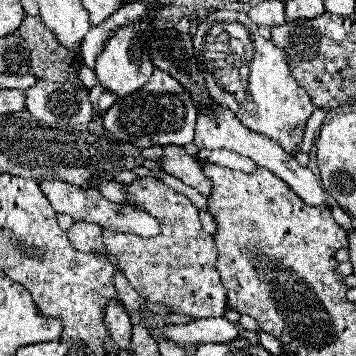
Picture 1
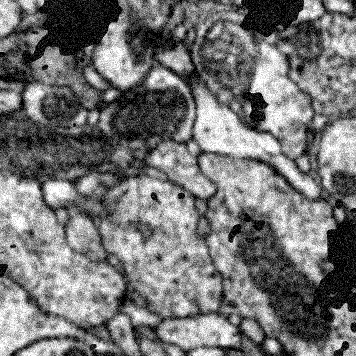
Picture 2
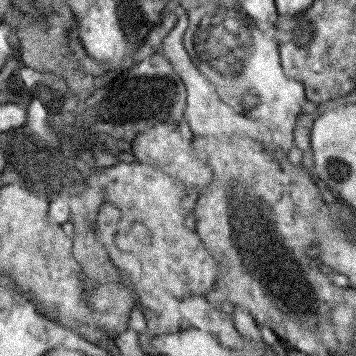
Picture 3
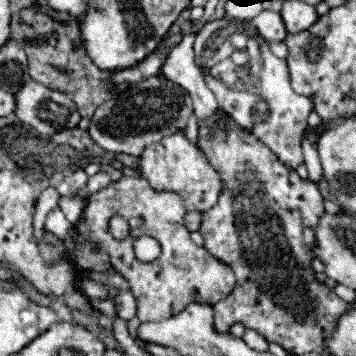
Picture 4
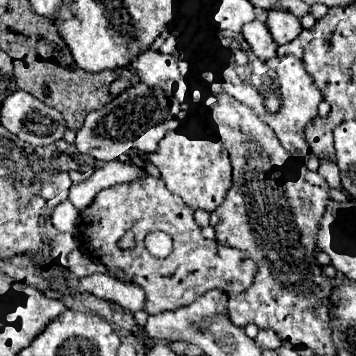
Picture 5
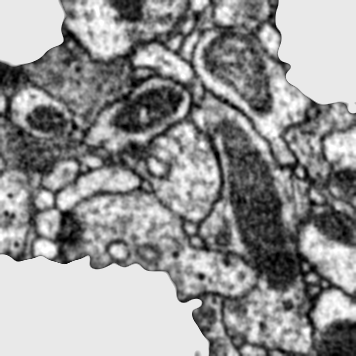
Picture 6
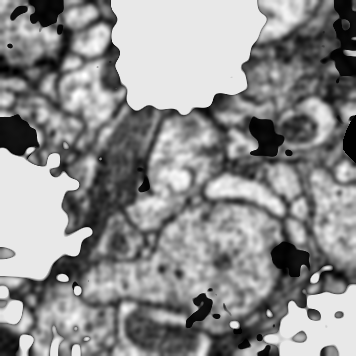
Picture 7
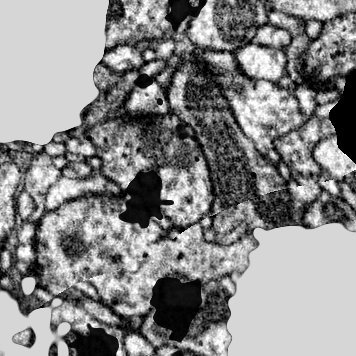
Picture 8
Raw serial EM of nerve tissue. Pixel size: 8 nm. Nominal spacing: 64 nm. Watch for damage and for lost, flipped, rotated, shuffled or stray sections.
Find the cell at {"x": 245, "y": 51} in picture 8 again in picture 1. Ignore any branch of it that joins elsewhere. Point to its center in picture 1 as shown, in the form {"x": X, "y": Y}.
{"x": 271, "y": 13}

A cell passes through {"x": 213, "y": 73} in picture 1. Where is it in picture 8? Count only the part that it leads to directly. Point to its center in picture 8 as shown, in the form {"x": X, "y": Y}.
{"x": 265, "y": 112}

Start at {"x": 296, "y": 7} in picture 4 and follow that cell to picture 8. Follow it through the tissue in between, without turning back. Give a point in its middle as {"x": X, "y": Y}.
{"x": 269, "y": 35}

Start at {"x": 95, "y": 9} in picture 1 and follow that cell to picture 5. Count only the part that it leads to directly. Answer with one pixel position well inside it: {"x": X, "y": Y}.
{"x": 47, "y": 0}

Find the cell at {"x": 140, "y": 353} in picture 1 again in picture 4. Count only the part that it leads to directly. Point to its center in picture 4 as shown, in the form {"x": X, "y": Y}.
{"x": 161, "y": 353}

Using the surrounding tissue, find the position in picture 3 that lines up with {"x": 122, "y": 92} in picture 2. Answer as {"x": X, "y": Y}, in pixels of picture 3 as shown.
{"x": 114, "y": 78}

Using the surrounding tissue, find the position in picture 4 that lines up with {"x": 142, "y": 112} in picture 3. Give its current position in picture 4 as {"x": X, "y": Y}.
{"x": 150, "y": 126}

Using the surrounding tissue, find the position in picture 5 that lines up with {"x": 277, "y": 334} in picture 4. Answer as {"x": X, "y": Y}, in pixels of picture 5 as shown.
{"x": 288, "y": 327}

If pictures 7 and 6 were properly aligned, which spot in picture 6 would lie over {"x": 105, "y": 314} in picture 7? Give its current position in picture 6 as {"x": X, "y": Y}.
{"x": 236, "y": 304}

